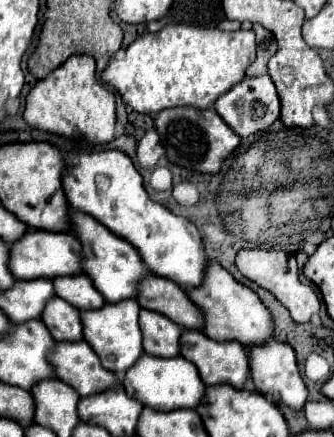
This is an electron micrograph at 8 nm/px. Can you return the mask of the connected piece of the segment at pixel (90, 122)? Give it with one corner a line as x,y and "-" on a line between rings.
73,55
31,87
25,99
23,119
31,127
49,133
59,133
71,139
85,137
91,145
103,145
115,137
115,95
97,83
93,57

